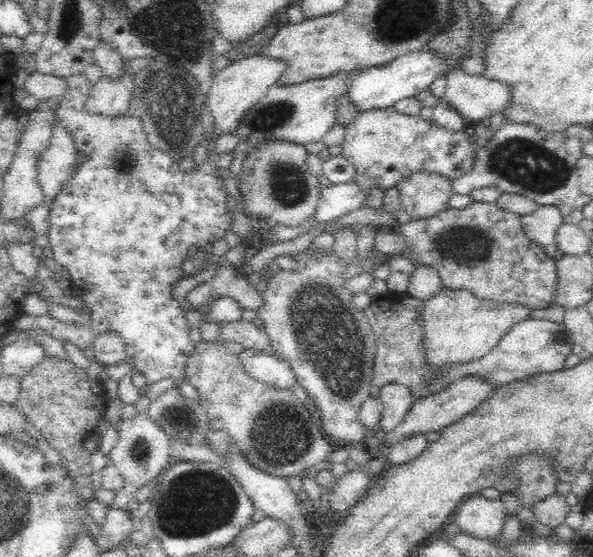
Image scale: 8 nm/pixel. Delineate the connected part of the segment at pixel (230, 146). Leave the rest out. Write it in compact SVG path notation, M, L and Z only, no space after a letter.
M83 72L73 73L63 80L65 88L56 107L56 120L60 121L64 133L72 137L78 160L63 189L48 200L46 236L49 244L46 253L56 260L56 264L66 268L72 284L71 295L82 300L82 308L91 319L86 326L78 326L60 322L54 316L42 318L22 314L14 321L14 329L42 328L52 338L78 346L80 350L92 346L101 332L114 331L124 341L126 358L136 362L134 370L138 370L148 384L155 384L163 378L182 378L186 359L196 344L190 338L185 312L178 300L174 300L172 292L182 280L182 264L188 248L203 250L208 244L222 239L232 227L233 210L228 203L224 178L219 174L218 161L220 156L237 148L238 140L230 134L221 136L207 160L200 164L191 160L181 163L174 154L155 148L148 141L143 119L131 111L124 116L93 113L89 109L93 86Z

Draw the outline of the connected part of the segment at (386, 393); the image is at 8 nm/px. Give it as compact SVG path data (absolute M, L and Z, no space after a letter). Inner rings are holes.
M385 384L379 392L383 409L379 420L379 430L392 430L404 420L416 399L410 390L401 384Z

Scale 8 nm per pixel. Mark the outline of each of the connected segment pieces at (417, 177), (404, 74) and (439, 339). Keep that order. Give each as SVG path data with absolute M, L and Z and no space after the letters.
M418 170L405 176L398 184L401 209L412 220L426 220L439 216L448 208L453 180L446 175Z
M427 49L409 52L388 64L368 68L352 78L344 98L358 112L388 109L398 100L415 98L416 95L428 91L438 77L446 76L448 73L454 72L454 69L460 68L460 62L461 59L445 62L443 58L432 55Z
M442 289L432 300L426 300L427 307L424 309L424 331L427 332L427 338L424 340L424 347L427 348L427 357L429 359L429 364L432 368L446 368L448 364L458 364L458 362L478 360L481 356L484 356L499 340L500 337L510 328L515 322L530 317L533 310L538 310L532 308L531 305L526 303L518 303L518 301L499 301L494 299L482 299L477 297L471 289Z

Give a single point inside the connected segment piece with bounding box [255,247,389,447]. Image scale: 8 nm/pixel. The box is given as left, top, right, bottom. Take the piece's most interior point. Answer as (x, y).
(307, 313)

